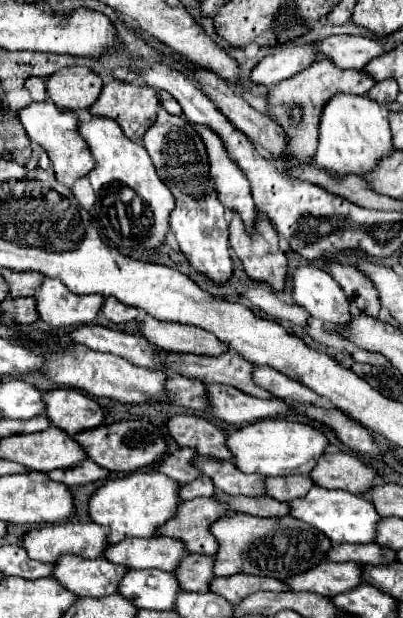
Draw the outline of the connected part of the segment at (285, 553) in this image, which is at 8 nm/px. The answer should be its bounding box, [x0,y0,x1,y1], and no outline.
[210,514,332,580]

